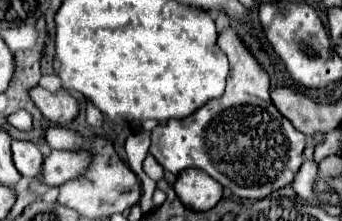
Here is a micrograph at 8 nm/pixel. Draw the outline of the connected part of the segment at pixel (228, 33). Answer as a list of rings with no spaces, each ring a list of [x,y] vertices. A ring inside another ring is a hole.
[[[227,27],[219,33],[217,43],[227,53],[231,67],[227,75],[225,93],[219,99],[207,101],[203,107],[199,107],[193,115],[185,119],[171,119],[167,123],[159,123],[151,131],[149,153],[159,161],[163,169],[175,175],[183,169],[199,167],[215,181],[219,181],[223,187],[231,189],[231,193],[239,199],[265,199],[293,183],[303,163],[305,135],[301,131],[295,131],[295,127],[273,107],[273,101],[269,99],[269,73],[245,47],[239,33],[233,27]]]

